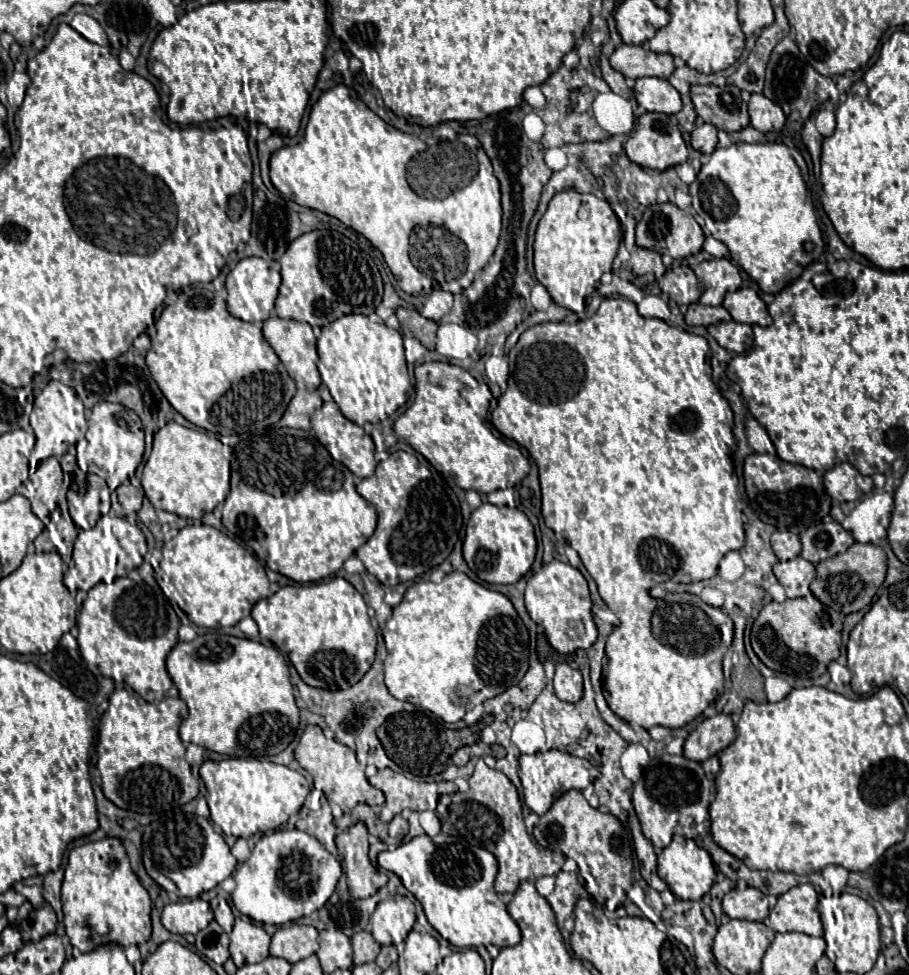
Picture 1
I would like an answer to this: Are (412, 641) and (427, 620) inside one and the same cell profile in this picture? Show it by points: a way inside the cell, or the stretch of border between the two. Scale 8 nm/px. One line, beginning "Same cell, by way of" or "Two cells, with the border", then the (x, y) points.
Same cell, by way of (418, 630)

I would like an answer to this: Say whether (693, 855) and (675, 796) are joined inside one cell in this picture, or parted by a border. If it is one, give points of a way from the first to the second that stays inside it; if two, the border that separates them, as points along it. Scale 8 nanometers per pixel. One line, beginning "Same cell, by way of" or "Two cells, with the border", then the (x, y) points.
Two cells, with the border (658, 853), (670, 845), (673, 836), (693, 839), (699, 846), (703, 846)

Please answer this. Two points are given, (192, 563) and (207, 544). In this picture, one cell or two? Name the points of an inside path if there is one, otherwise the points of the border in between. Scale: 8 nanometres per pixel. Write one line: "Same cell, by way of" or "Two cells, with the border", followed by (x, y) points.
Same cell, by way of (201, 555)

